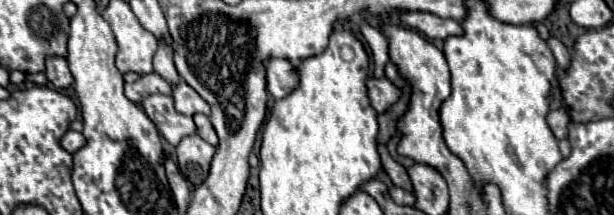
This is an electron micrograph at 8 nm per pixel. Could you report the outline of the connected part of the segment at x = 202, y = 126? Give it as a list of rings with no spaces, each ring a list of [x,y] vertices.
[[[195,113],[195,115],[193,115],[193,121],[195,121],[195,125],[197,125],[197,135],[199,135],[201,139],[205,139],[207,143],[217,145],[217,133],[215,133],[209,117],[203,115],[203,113]]]

